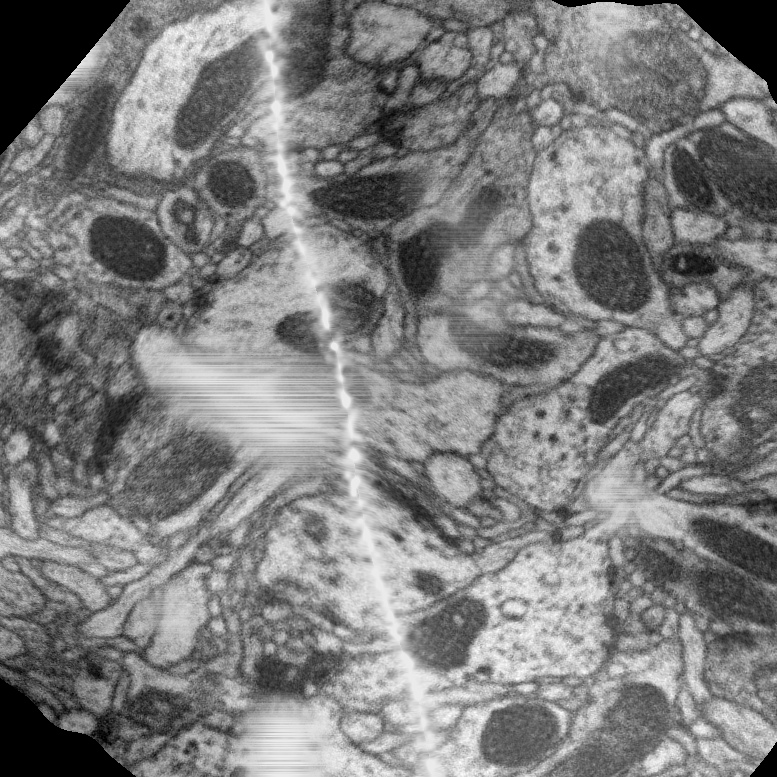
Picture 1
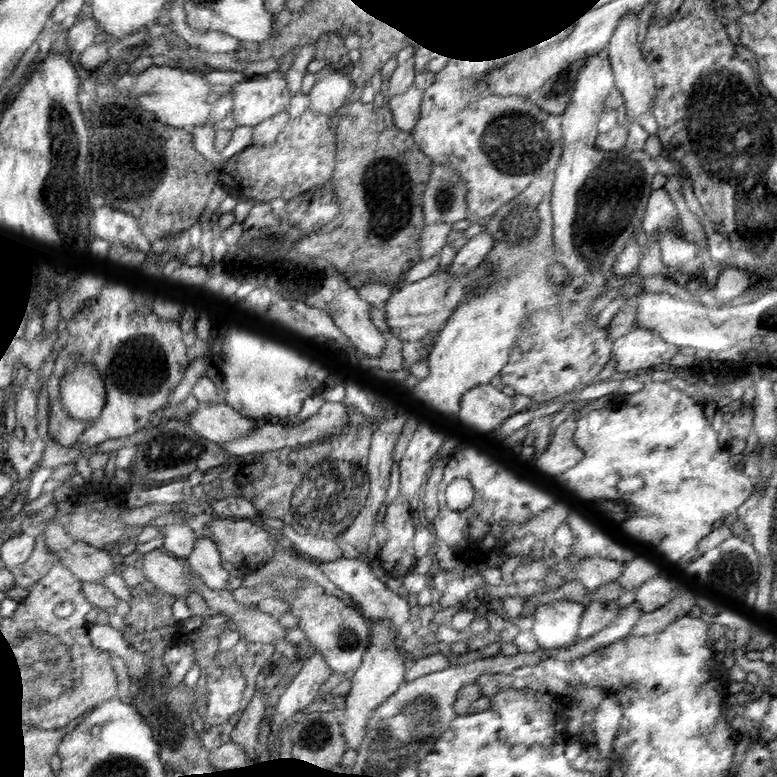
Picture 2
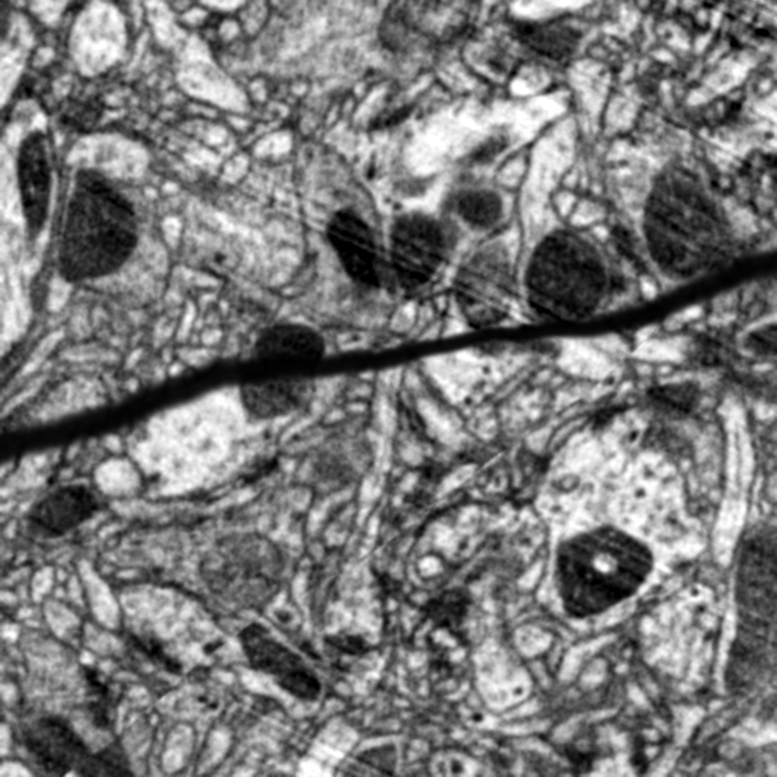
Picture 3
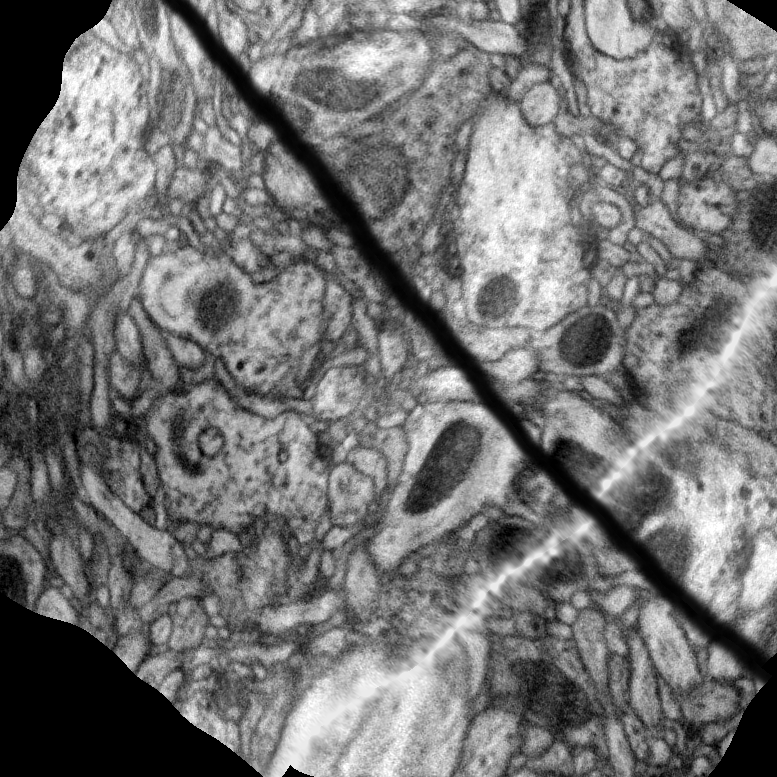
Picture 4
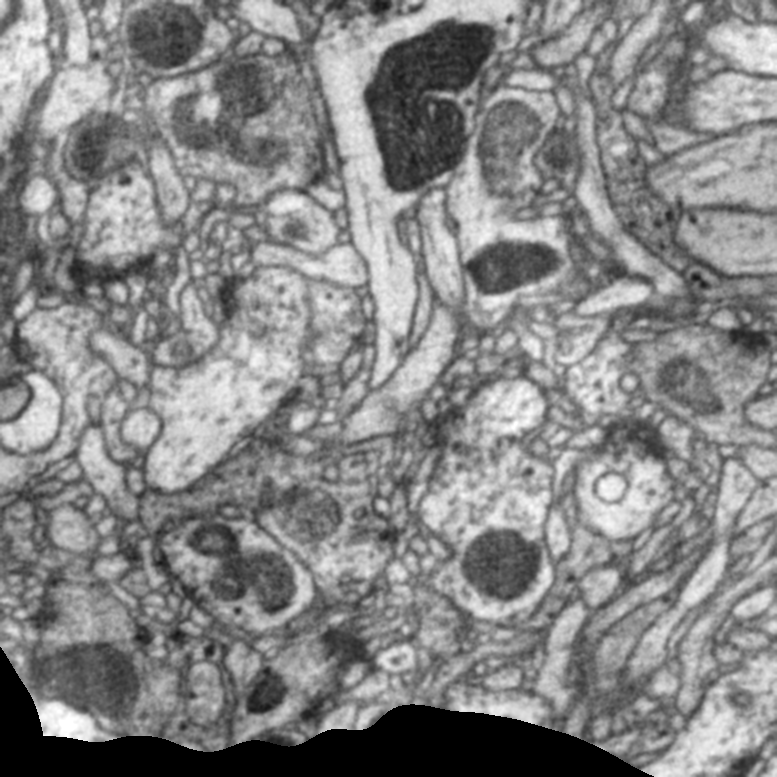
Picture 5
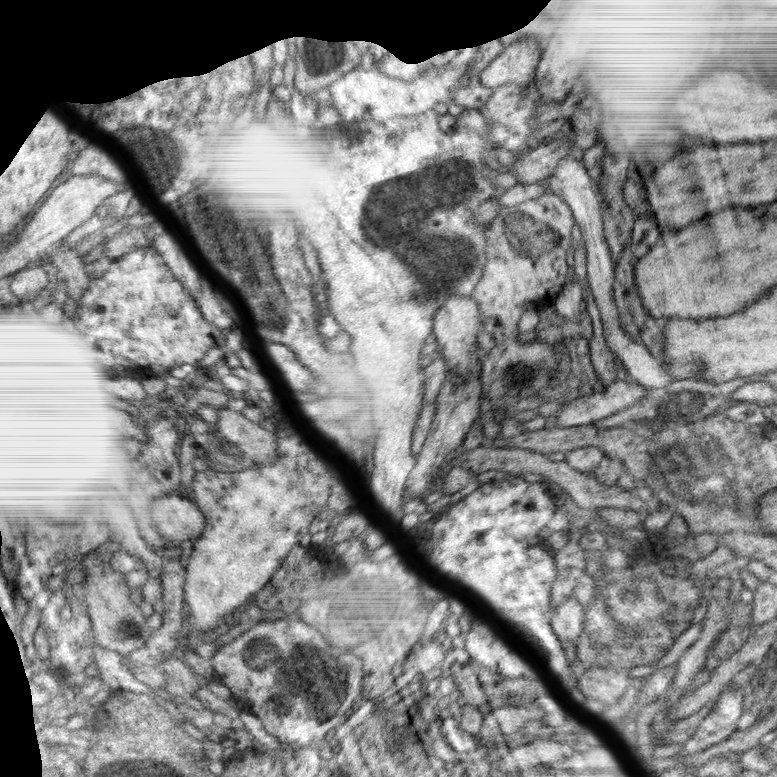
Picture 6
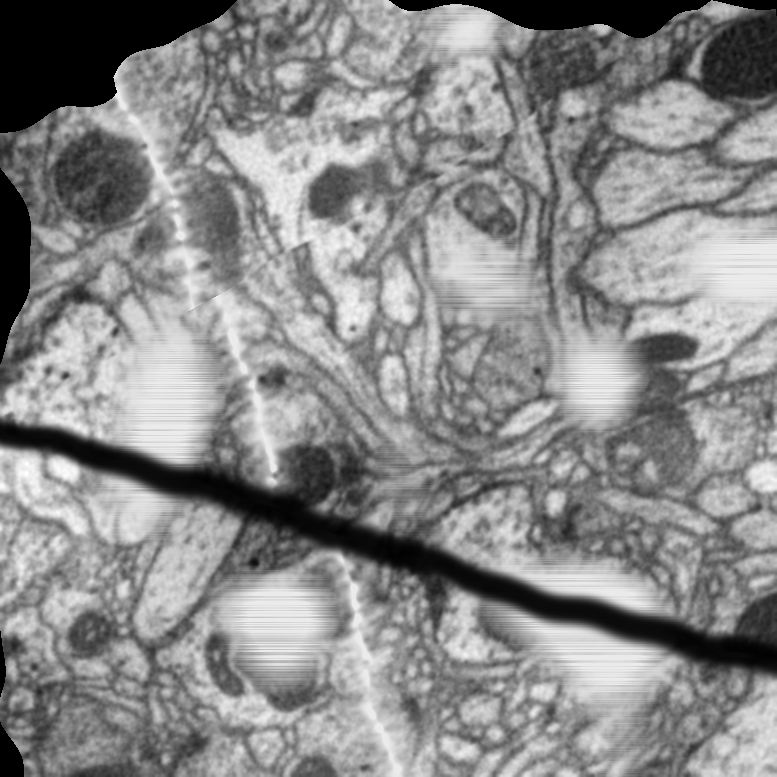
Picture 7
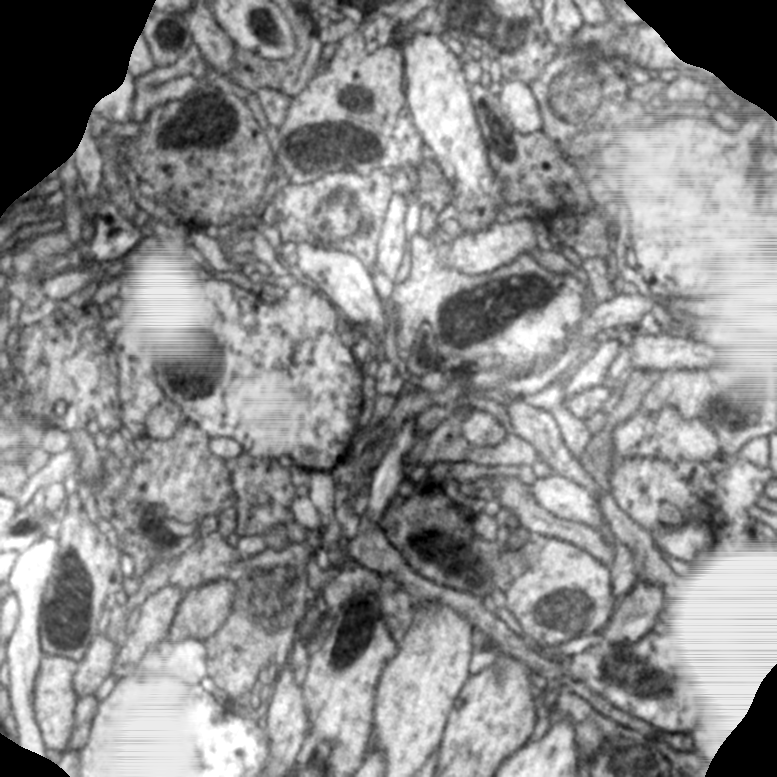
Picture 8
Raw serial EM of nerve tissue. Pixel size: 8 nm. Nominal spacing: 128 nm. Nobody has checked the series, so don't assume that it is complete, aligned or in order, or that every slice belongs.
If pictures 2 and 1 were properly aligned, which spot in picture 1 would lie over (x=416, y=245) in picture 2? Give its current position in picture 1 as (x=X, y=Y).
(x=472, y=274)

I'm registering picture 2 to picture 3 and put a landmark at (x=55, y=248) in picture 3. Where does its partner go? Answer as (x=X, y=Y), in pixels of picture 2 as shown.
(x=84, y=179)

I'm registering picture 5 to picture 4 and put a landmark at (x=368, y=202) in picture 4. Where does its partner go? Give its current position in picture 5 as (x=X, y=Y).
(x=292, y=489)

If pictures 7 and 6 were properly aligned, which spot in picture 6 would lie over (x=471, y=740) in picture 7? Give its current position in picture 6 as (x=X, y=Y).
(x=493, y=741)

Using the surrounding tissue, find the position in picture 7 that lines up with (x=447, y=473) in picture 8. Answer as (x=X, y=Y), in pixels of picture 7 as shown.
(x=445, y=394)

